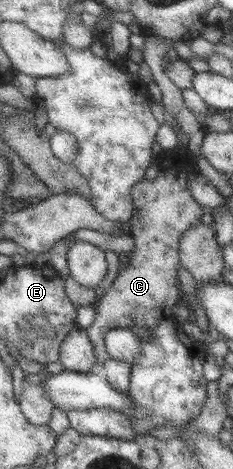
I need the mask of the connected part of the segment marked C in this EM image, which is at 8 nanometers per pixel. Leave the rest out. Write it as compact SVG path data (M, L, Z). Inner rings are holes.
M185 165L172 169L158 169L153 181L141 180L131 188L133 215L128 222L134 250L129 253L118 270L117 277L104 290L105 294L93 304L96 314L91 326L86 329L93 348L94 363L104 365L108 358L103 345L104 335L111 328L133 325L153 327L162 319L171 318L171 307L182 301L177 279L177 269L181 267L178 258L178 241L182 233L200 224L202 207L191 196L188 182L193 169Z

